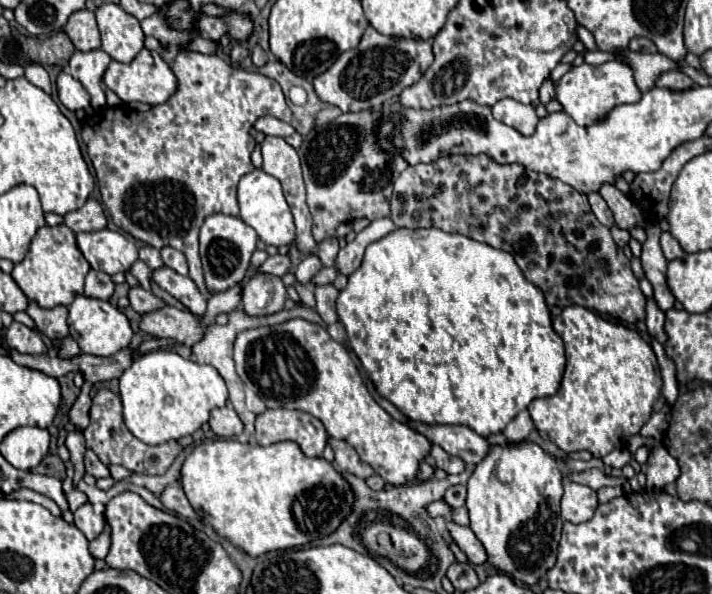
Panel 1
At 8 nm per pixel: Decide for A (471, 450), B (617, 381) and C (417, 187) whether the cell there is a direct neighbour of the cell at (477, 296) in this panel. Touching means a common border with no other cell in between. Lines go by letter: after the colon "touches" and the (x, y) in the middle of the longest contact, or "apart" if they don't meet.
A: touches (448, 424)
B: touches (564, 366)
C: touches (491, 246)

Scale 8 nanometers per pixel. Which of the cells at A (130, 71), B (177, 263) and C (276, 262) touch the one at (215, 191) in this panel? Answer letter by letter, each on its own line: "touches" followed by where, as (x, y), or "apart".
A: touches (176, 85)
B: touches (181, 252)
C: apart

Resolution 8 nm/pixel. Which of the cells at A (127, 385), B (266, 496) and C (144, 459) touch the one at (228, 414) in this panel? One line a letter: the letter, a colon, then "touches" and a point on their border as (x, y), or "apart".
A: touches (214, 408)
B: touches (228, 438)
C: apart

